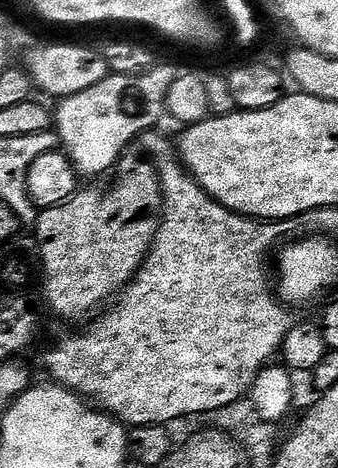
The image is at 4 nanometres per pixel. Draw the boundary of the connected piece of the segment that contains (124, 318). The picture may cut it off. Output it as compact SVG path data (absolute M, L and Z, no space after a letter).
M152 134L147 147L151 150L150 162L159 173L159 183L163 186L163 220L159 222L159 232L155 235L155 244L151 247L151 254L147 260L151 267L144 263L142 271L131 280L129 286L122 292L118 300L119 308L108 313L104 319L99 319L88 331L80 335L63 335L51 343L51 352L47 355L47 371L52 375L54 382L68 391L78 393L84 400L98 405L106 414L116 418L124 425L136 427L150 427L152 425L171 425L174 419L183 419L186 415L203 417L206 411L219 411L222 407L231 407L239 398L248 394L254 379L261 370L272 362L271 359L280 354L283 342L290 333L293 320L286 311L288 308L282 302L278 303L271 295L263 292L263 258L284 242L283 238L290 233L290 222L287 221L260 221L245 215L238 215L227 207L222 207L201 184L194 175L187 170L182 158L177 154L177 147L163 135Z

